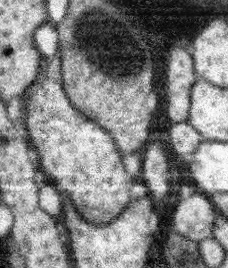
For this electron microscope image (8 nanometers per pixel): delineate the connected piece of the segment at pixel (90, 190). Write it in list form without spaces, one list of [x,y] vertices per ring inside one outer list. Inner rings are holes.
[[[59,52],[44,64],[41,77],[29,87],[24,104],[27,107],[26,128],[39,154],[39,169],[43,169],[55,181],[59,192],[69,196],[77,213],[85,221],[95,225],[113,222],[131,201],[129,191],[134,178],[126,172],[122,155],[110,133],[73,108],[63,91]]]

